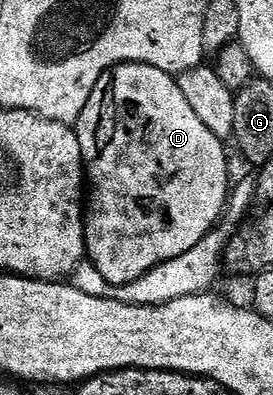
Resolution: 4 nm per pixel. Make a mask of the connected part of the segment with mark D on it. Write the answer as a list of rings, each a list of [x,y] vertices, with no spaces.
[[[117,64],[115,68],[102,75],[100,82],[92,90],[92,98],[88,98],[88,106],[84,106],[84,114],[80,114],[76,131],[89,188],[88,207],[84,212],[86,256],[89,263],[93,264],[96,270],[100,270],[100,274],[104,274],[109,284],[116,286],[131,284],[140,279],[148,270],[172,258],[180,258],[180,254],[192,250],[192,246],[196,246],[196,242],[200,242],[200,238],[208,235],[221,220],[228,199],[228,189],[232,184],[232,179],[230,180],[229,174],[226,173],[226,152],[222,149],[225,148],[223,141],[218,140],[216,134],[212,134],[212,130],[208,130],[208,126],[200,122],[200,118],[196,118],[196,113],[192,110],[192,106],[188,106],[184,94],[180,94],[180,86],[171,73],[156,70],[156,66],[147,64]]]

